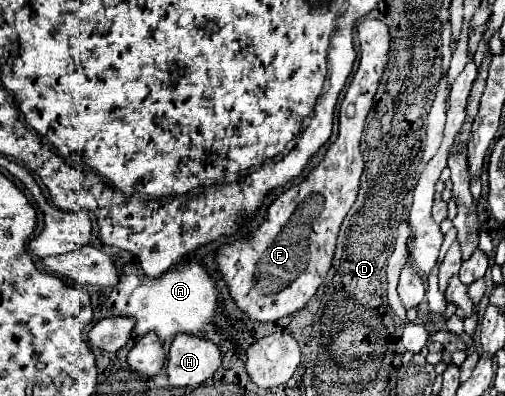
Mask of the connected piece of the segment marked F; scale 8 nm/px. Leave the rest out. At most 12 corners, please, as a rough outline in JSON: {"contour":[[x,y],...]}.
{"contour":[[357,27],[361,61],[325,159],[215,251],[255,321],[299,311],[325,281],[357,199],[361,135],[389,31]]}

